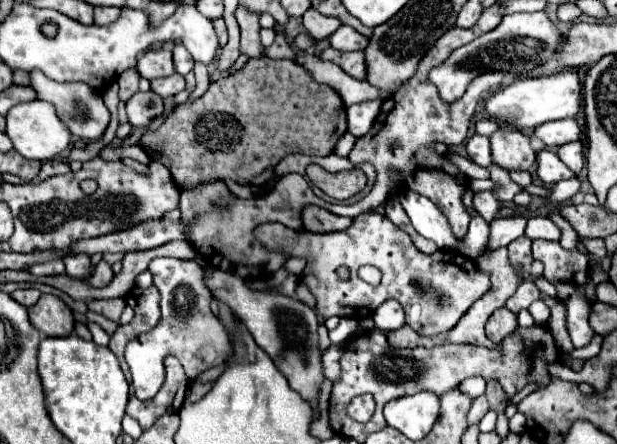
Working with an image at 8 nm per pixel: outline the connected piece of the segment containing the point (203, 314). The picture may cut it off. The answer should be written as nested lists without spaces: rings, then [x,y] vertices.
[[[156,257],[150,261],[148,271],[154,275],[154,285],[158,287],[162,299],[162,323],[152,331],[132,339],[126,345],[126,363],[132,371],[132,385],[136,397],[148,400],[154,397],[165,379],[164,357],[174,355],[180,359],[186,377],[194,381],[198,373],[222,365],[232,353],[232,343],[224,325],[212,315],[210,299],[212,293],[204,285],[202,267],[196,261],[174,259],[174,257]]]

